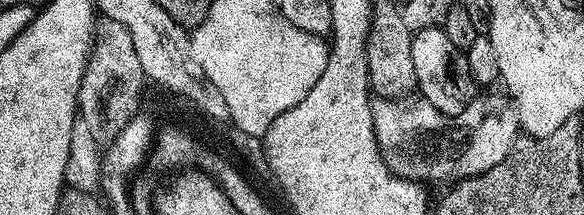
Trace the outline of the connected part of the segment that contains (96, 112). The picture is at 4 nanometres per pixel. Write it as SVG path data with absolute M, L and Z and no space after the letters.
M97 20L96 38L92 41L78 98L78 117L86 121L87 130L96 142L112 142L131 117L141 112L140 96L144 93L144 85L146 78L142 63L138 63L138 51L134 51L130 31L117 21Z

